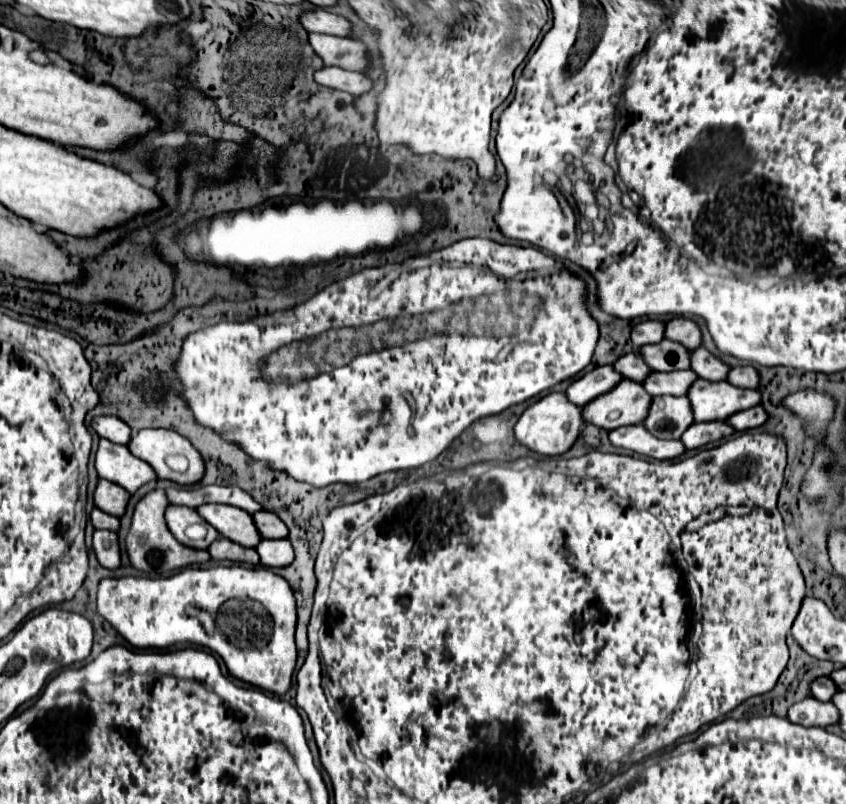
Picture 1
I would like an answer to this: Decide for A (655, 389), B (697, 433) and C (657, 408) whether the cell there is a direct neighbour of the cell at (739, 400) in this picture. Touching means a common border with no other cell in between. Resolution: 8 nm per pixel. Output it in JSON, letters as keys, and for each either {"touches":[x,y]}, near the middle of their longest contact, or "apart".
{"A":{"touches":[690,386]},"B":{"touches":[709,421]},"C":{"touches":[690,407]}}

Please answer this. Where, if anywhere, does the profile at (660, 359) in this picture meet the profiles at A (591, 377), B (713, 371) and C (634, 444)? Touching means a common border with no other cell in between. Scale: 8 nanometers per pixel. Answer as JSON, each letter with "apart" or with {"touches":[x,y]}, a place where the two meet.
{"A":"apart","B":{"touches":[689,360]},"C":"apart"}

